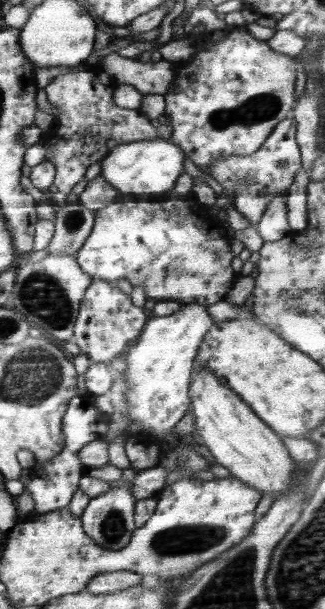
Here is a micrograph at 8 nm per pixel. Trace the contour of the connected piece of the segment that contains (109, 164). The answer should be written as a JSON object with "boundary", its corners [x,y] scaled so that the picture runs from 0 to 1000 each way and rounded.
{"boundary":[[[477,227],[363,238],[323,261],[308,263],[308,287],[369,317],[508,317],[532,310],[545,287],[563,281],[563,248],[523,230]]]}

